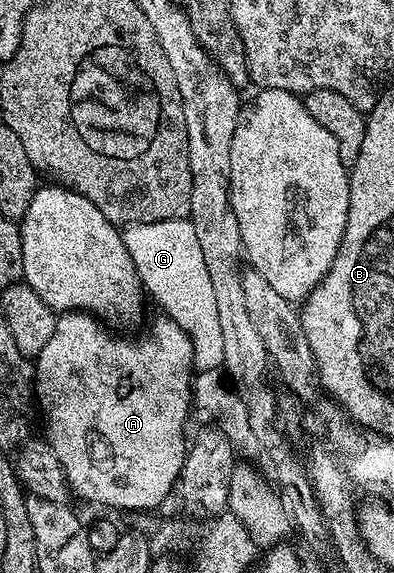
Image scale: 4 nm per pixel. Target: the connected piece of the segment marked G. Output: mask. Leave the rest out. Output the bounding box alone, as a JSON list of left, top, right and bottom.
[121,218,224,372]

